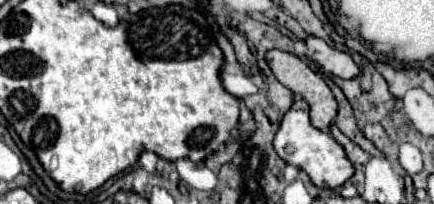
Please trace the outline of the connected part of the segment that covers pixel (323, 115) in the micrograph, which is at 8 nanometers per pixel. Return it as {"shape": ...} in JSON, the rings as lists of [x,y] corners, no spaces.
{"shape":[[[271,49],[267,51],[265,59],[277,81],[293,93],[303,95],[303,99],[309,103],[311,125],[321,131],[329,129],[337,115],[337,101],[327,83],[315,71],[311,71],[305,61],[291,53]]]}

